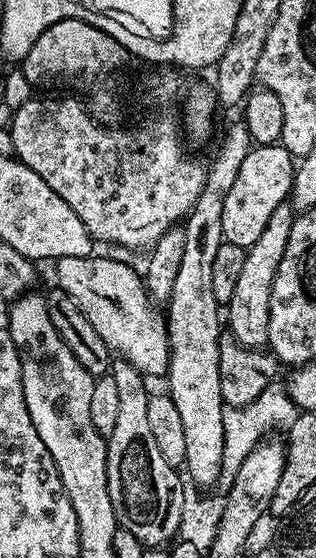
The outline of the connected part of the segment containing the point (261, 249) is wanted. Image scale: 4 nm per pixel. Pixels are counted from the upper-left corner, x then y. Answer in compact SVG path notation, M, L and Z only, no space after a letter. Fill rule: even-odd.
M291 203L280 204L278 210L274 210L270 222L266 222L266 230L262 230L262 238L258 238L256 245L248 249L246 263L242 265L242 275L238 278L238 286L234 289L234 298L230 298L226 306L227 331L247 348L263 349L268 343L270 290L274 286L274 274L278 274L282 254L286 254L286 242L290 242L293 219Z

